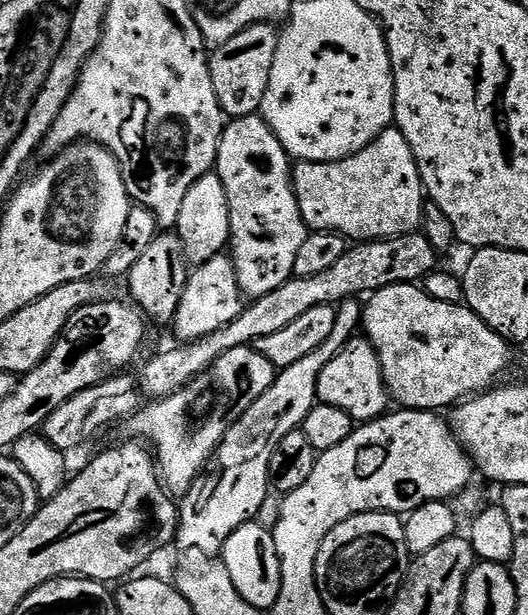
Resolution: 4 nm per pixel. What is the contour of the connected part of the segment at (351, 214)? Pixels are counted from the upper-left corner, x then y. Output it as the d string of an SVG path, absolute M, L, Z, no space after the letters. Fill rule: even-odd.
M390 125L378 139L371 141L359 153L338 163L298 162L291 171L293 192L301 210L301 220L313 231L336 231L349 241L372 241L393 239L396 235L411 235L420 232L425 217L427 196L417 168L417 158L407 145L407 137L395 125Z

